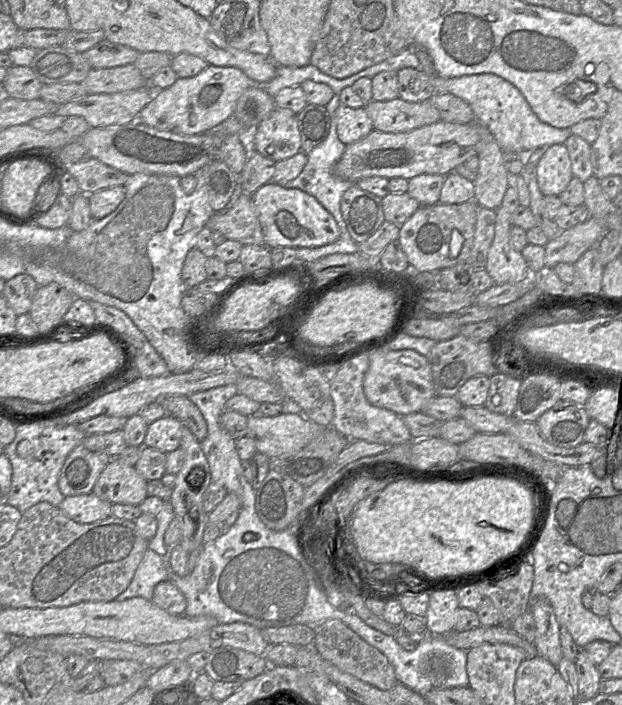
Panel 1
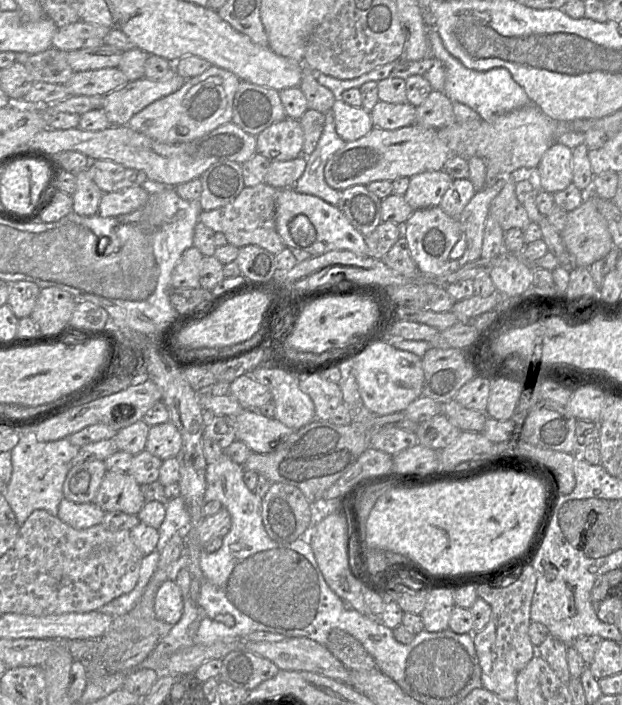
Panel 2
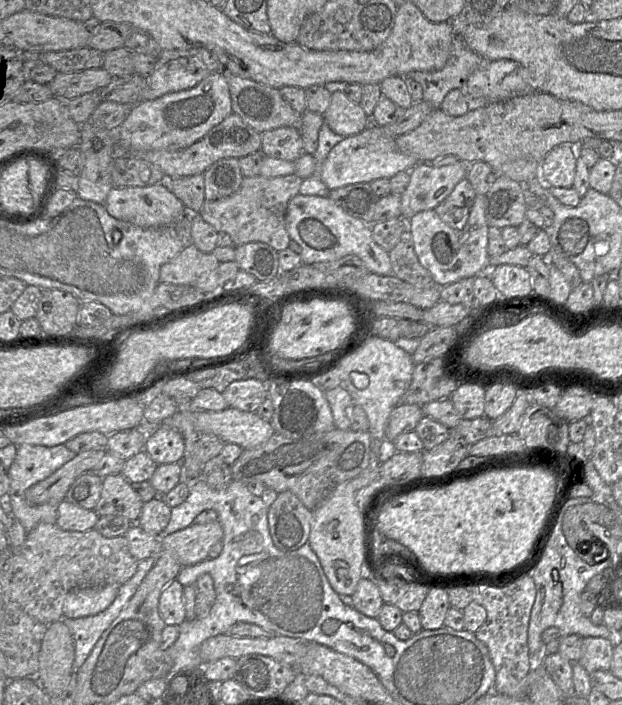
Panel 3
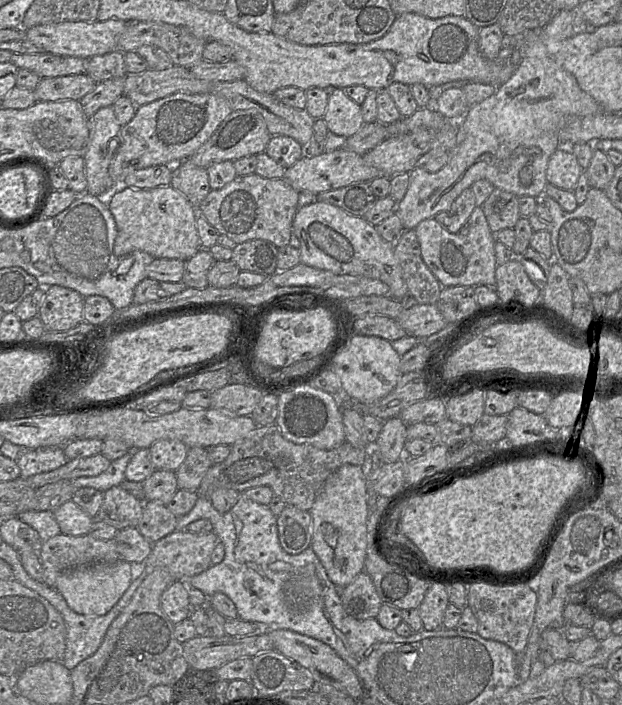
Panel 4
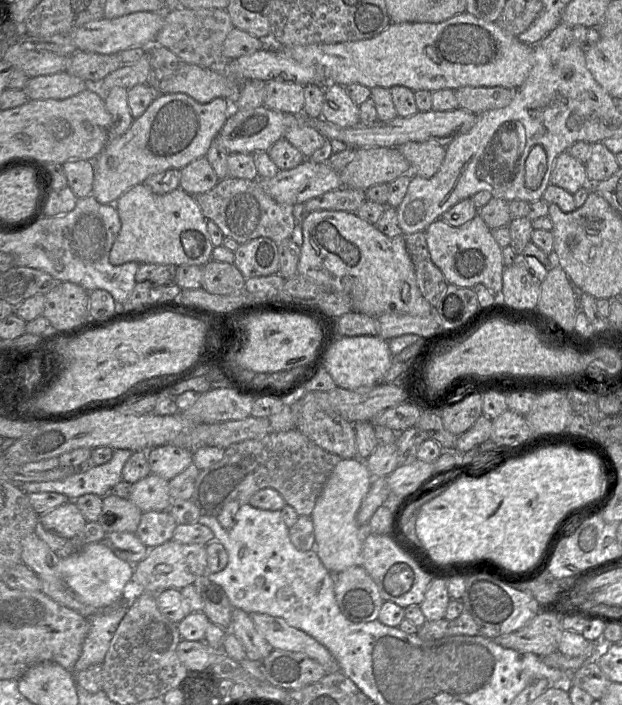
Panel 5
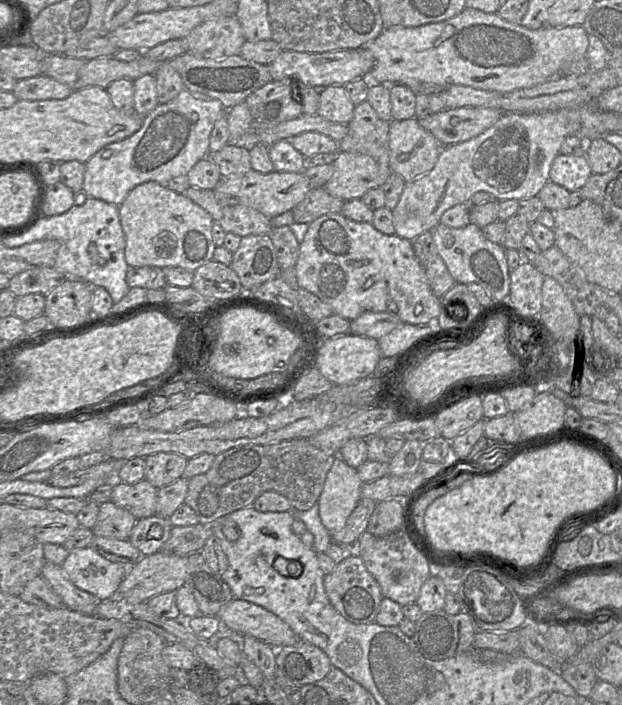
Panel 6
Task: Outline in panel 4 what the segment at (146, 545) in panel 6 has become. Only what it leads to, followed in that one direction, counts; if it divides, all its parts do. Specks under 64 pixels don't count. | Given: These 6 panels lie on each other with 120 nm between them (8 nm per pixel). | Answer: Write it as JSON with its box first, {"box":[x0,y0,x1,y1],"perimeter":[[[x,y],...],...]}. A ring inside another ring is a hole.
{"box":[137,501,177,543],"perimeter":[[[145,501],[137,528],[144,538],[155,543],[177,530],[177,520],[164,503]]]}

